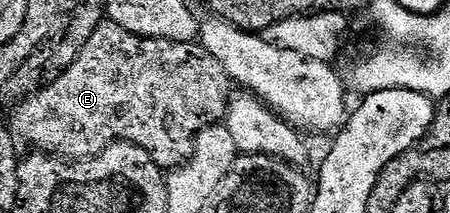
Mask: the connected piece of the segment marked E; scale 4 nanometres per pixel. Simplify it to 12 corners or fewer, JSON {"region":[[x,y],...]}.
{"region":[[105,20],[17,110],[68,160],[132,142],[177,158],[226,121],[196,41]]}

